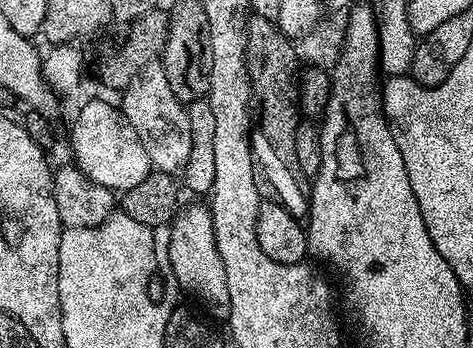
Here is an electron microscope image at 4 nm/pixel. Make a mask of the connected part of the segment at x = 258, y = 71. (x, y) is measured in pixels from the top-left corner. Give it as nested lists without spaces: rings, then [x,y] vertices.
[[[252,18],[250,22],[246,24],[247,26],[247,72],[249,73],[249,81],[251,82],[251,98],[253,100],[254,106],[257,108],[257,118],[253,123],[253,130],[251,132],[251,150],[255,153],[255,162],[257,164],[258,170],[261,172],[262,178],[265,180],[267,178],[267,183],[269,186],[275,190],[274,198],[278,202],[282,203],[284,207],[288,209],[296,209],[295,207],[306,208],[309,203],[309,195],[305,190],[304,180],[301,178],[299,170],[297,169],[297,145],[295,144],[295,138],[297,137],[297,129],[301,122],[301,112],[297,106],[297,58],[295,55],[295,48],[292,42],[287,36],[283,35],[279,28],[270,19],[263,18]]]

